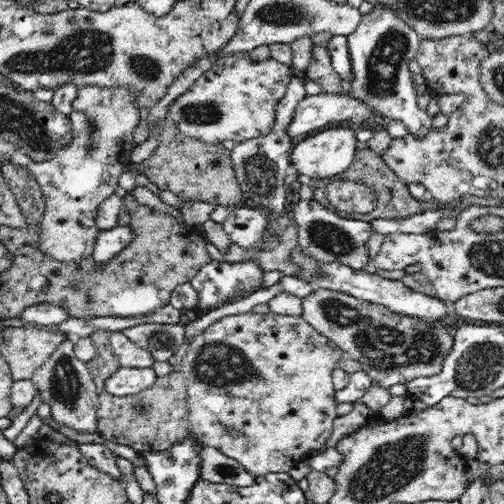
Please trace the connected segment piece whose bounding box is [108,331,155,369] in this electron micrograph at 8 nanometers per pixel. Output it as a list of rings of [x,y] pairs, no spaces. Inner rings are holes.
[[[122,331],[111,332],[108,342],[123,368],[151,368],[155,359],[147,350],[132,342]]]

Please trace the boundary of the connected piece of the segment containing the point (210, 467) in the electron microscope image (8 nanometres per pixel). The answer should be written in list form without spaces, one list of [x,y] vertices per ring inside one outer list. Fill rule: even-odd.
[[[204,447],[199,452],[199,476],[202,480],[216,484],[250,486],[256,476],[250,474],[240,463],[218,449]]]

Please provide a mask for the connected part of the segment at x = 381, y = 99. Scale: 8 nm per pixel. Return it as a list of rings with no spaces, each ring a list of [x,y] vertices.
[[[374,6],[371,12],[361,16],[360,24],[347,36],[353,69],[352,80],[347,83],[343,95],[355,96],[360,102],[376,107],[380,115],[401,120],[408,132],[417,138],[426,138],[433,127],[433,118],[418,108],[413,74],[408,69],[408,64],[416,58],[420,39],[419,34],[390,6]]]

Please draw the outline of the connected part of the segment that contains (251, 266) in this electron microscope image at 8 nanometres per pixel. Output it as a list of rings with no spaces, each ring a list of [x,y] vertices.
[[[212,259],[191,280],[198,292],[196,310],[211,310],[220,304],[232,304],[238,294],[252,294],[260,286],[262,276],[264,271],[254,259],[235,263]]]

